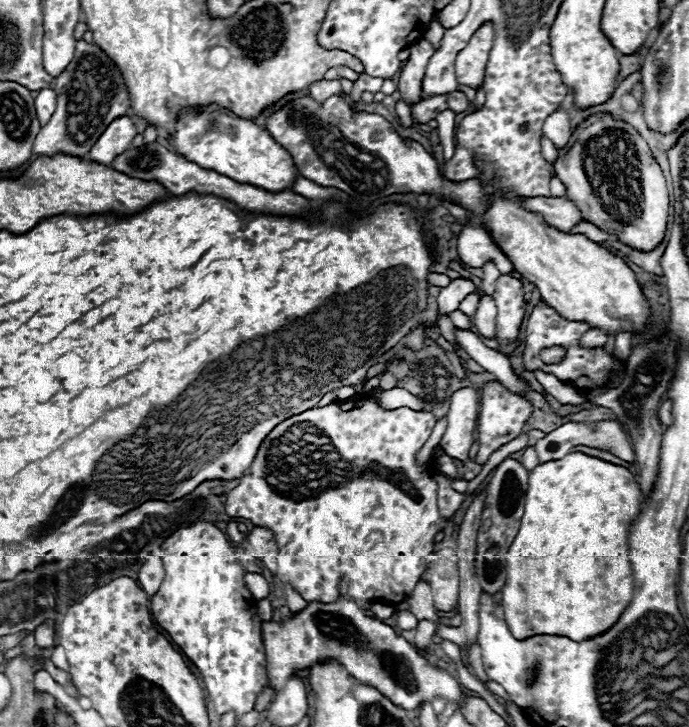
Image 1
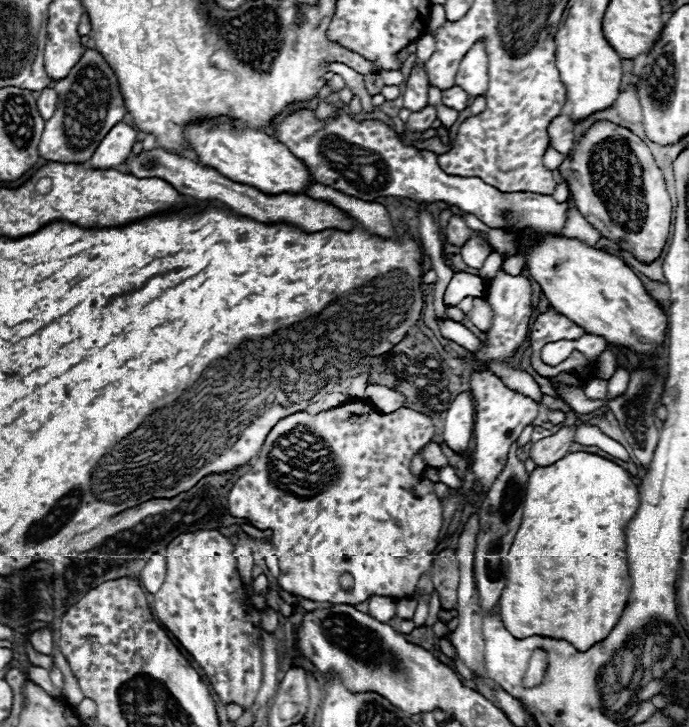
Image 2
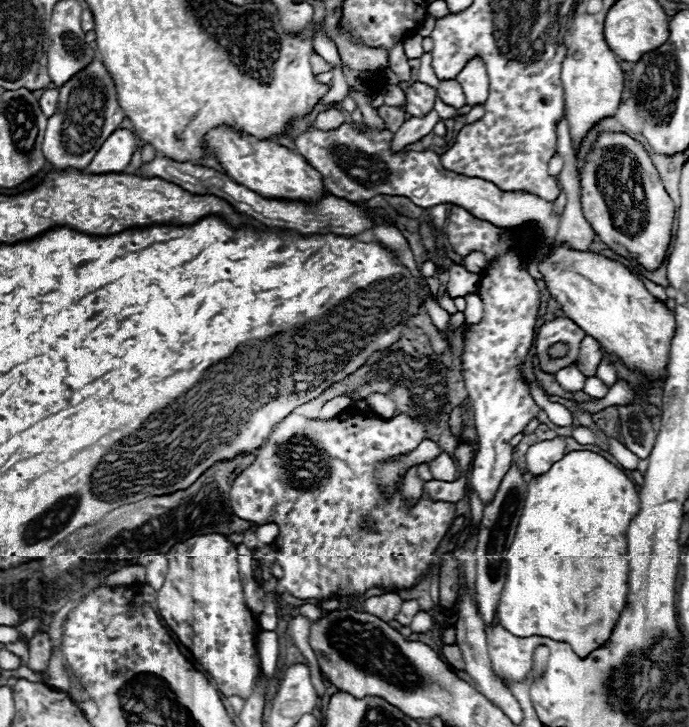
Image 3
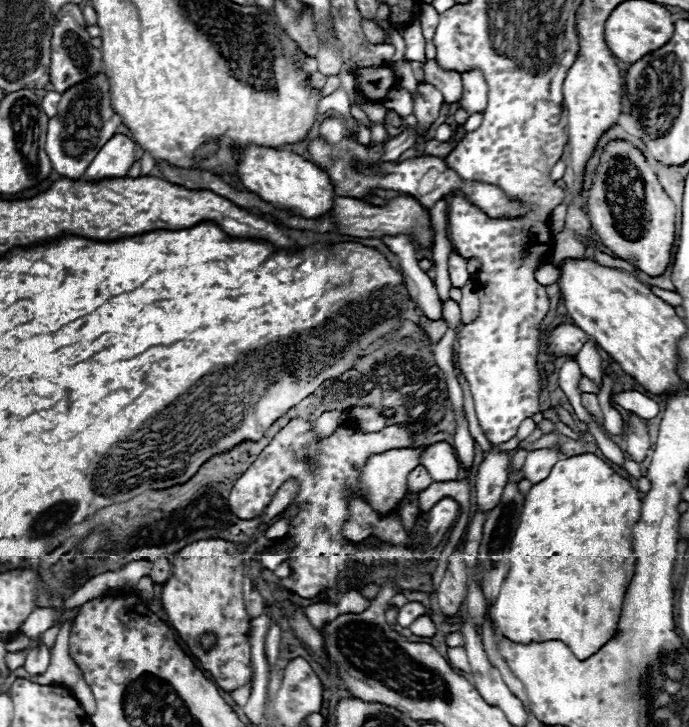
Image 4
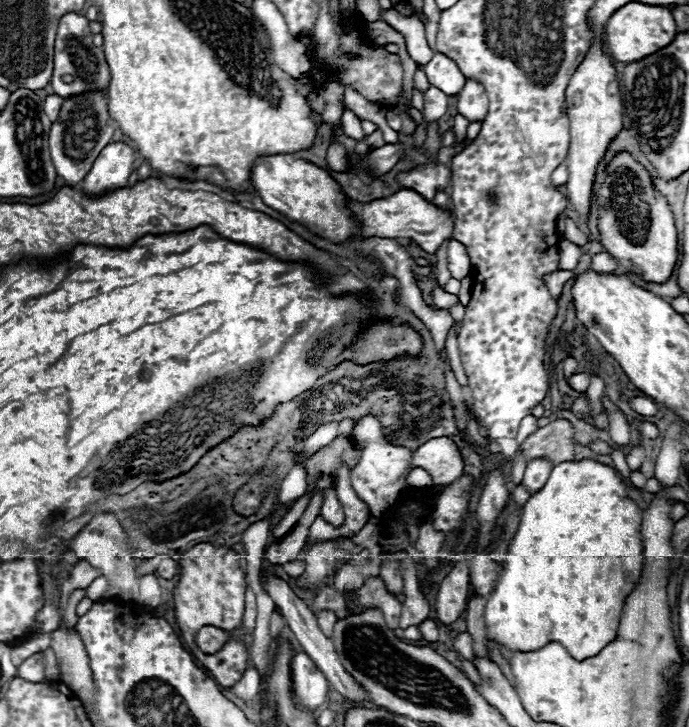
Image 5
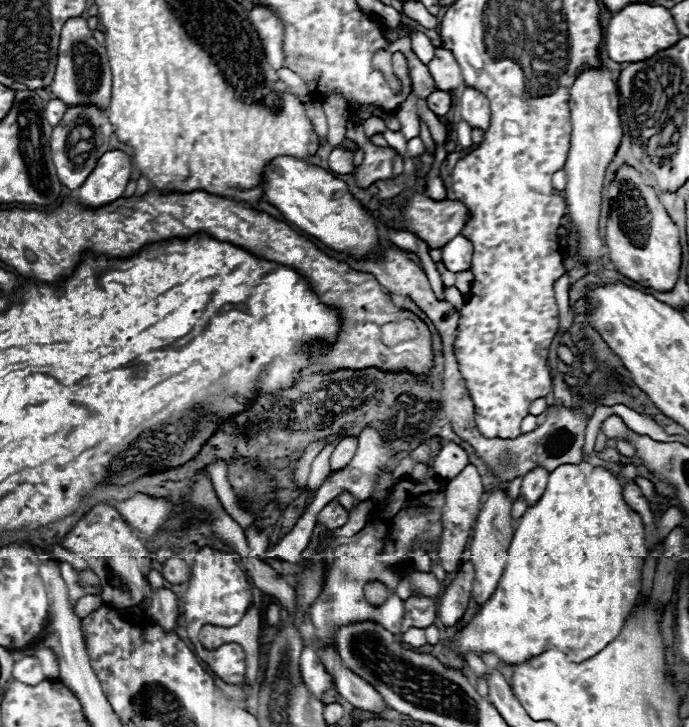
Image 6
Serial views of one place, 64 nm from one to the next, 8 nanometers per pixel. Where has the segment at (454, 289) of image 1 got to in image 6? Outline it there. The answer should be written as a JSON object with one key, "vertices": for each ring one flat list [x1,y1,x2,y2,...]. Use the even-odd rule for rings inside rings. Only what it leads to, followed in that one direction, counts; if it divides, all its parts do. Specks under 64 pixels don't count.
{"vertices":[[458,234,442,248,442,262,450,272,470,270,470,260,472,260,472,244,462,234]]}

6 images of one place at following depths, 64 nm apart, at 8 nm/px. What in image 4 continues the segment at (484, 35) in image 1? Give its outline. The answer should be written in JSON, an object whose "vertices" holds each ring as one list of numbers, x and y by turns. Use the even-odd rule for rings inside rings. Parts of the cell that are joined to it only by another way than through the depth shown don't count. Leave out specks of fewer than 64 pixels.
{"vertices":[[478,68,462,72,462,102,460,106,466,108,468,112,482,112,486,108,486,96,488,96,488,84]]}

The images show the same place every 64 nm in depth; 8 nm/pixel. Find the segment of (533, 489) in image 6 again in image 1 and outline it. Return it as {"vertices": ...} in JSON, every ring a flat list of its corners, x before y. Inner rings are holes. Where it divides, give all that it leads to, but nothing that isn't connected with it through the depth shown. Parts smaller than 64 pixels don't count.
{"vertices":[[600,420,600,422,566,422,562,426,558,426,556,430,548,432,542,440,536,442,536,454,540,458,540,462,546,460,558,460,566,454,570,454,570,448,574,446,588,446,588,448,600,448,604,452,610,452,622,460,634,460,634,450,632,450,632,442,628,438,628,434,624,432,622,424,616,420]]}

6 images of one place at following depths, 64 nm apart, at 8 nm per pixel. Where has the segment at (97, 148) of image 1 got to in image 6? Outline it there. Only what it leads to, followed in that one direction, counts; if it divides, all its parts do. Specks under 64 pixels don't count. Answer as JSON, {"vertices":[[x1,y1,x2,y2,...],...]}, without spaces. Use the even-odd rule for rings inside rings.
{"vertices":[[108,150,98,158,94,172,78,188,78,200,84,206,102,206,124,194,132,174,132,160,124,150]]}

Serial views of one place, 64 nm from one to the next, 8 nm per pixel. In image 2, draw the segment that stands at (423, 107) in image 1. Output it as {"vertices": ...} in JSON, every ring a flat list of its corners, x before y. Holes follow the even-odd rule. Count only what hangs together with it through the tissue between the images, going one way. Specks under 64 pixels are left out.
{"vertices":[[428,104,426,108,422,108,422,110,418,110,418,112,412,112,412,114,410,114,410,120,408,120,406,128,408,128,408,130,422,132,422,130,430,128,434,120,436,120,436,108]]}

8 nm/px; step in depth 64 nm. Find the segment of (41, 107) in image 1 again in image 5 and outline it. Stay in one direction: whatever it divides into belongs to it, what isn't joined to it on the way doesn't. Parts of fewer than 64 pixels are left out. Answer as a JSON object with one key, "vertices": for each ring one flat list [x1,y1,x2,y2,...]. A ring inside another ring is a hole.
{"vertices":[[50,94,46,96,44,100,44,112,50,116,50,120,58,120,58,114,60,114,60,106,62,106,62,98,56,96,56,94]]}

